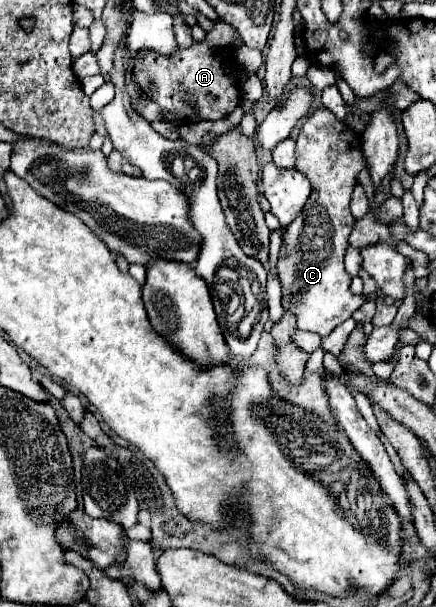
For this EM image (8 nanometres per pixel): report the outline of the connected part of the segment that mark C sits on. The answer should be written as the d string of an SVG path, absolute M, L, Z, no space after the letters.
M319 108L305 118L297 138L295 156L295 168L311 182L311 196L303 214L287 226L285 254L281 250L277 270L285 288L283 306L297 314L297 328L311 330L325 338L335 326L351 318L351 314L367 302L365 296L353 296L349 292L351 276L343 268L347 238L355 226L349 200L357 184L357 176L365 168L361 136L355 134L345 120L335 118L331 110Z

